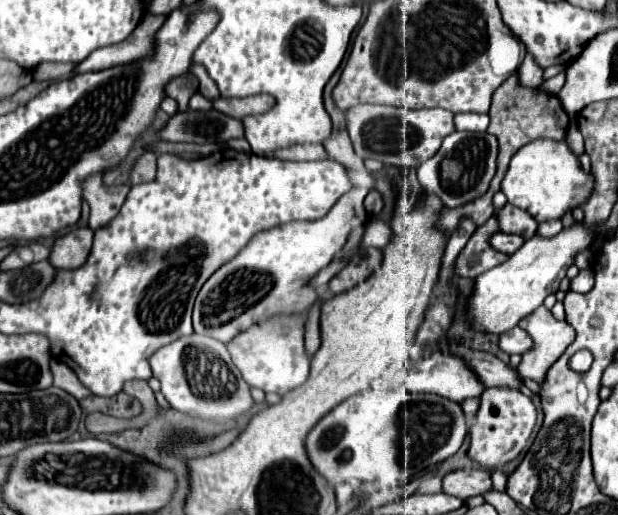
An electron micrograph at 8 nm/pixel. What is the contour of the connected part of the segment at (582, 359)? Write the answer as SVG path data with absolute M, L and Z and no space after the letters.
M577 351L571 359L569 359L569 369L575 373L587 373L591 367L591 353L589 351Z

